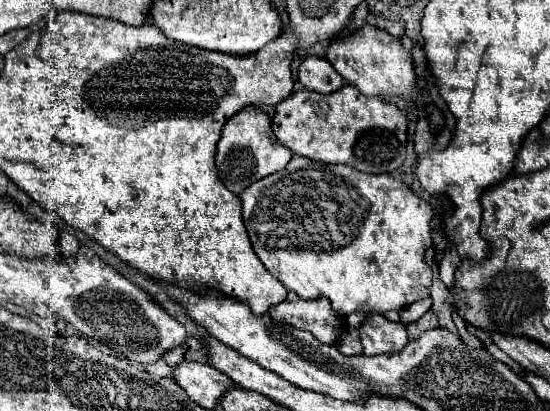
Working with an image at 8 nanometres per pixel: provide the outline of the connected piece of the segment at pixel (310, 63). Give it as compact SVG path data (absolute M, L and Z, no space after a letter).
M308 55L298 67L298 81L304 89L316 93L334 93L344 85L344 79L322 57Z

